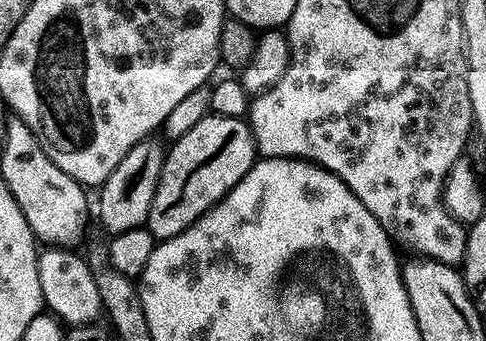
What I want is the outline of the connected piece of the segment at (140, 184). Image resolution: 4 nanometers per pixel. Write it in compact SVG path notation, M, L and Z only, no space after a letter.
M155 138L137 142L121 162L109 174L109 178L98 189L99 220L111 234L142 228L147 223L149 206L153 206L153 194L157 190L157 182L161 178L161 166L165 155L164 145L159 145Z

